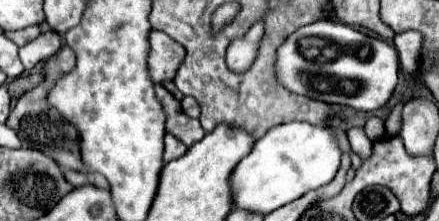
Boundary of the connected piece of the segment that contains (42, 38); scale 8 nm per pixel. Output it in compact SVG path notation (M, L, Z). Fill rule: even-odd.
M44 31L44 33L40 33L34 41L26 43L20 49L20 61L22 61L24 69L26 71L34 69L40 61L44 61L50 55L54 55L60 49L60 45L62 45L62 41L60 41L60 35L56 31Z

